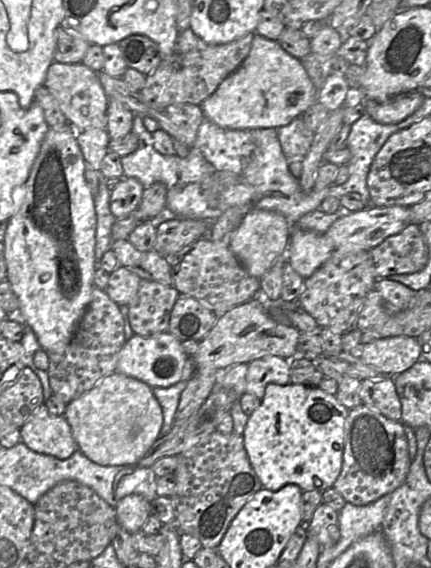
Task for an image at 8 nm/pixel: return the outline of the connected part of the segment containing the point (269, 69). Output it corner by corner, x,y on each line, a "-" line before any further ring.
256,34
248,56
200,107
204,117
221,128
278,129
301,117
317,98
318,90
301,61
288,54
278,41

